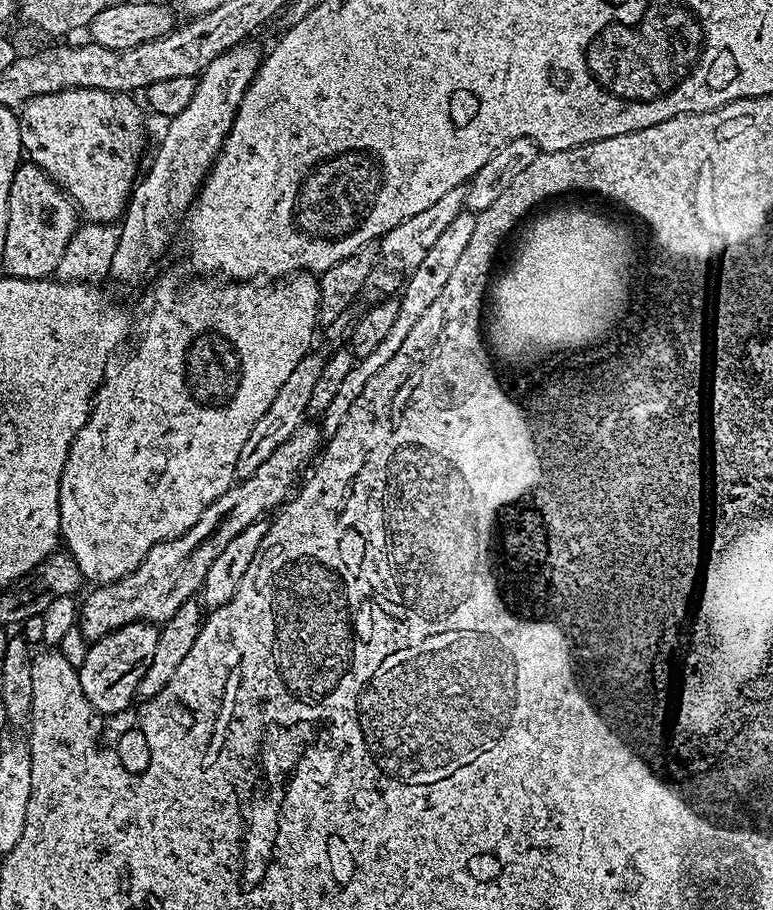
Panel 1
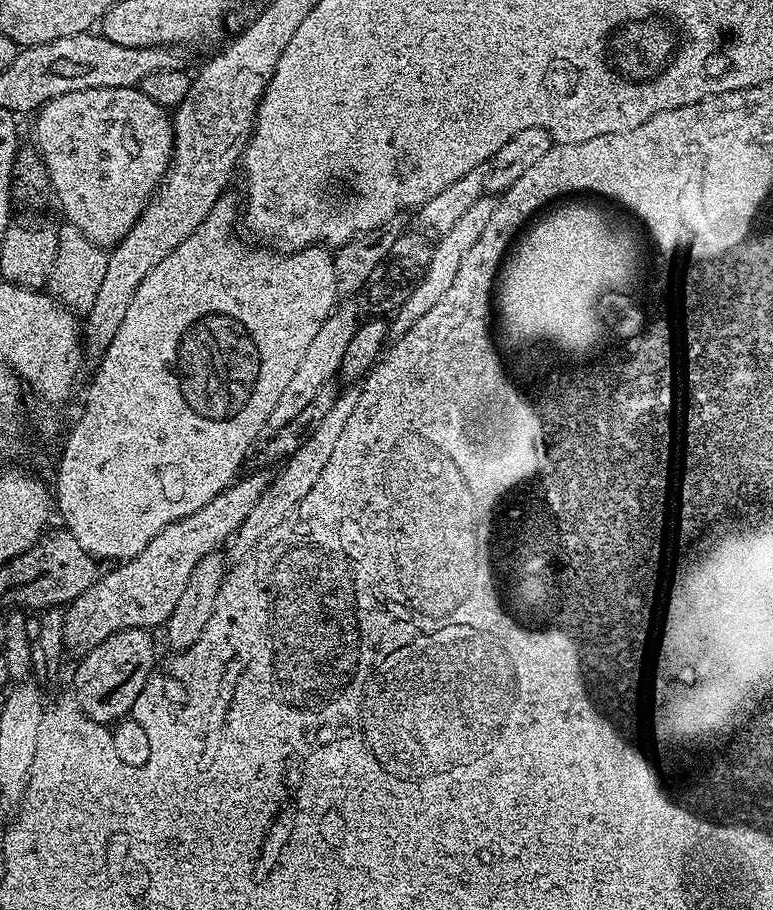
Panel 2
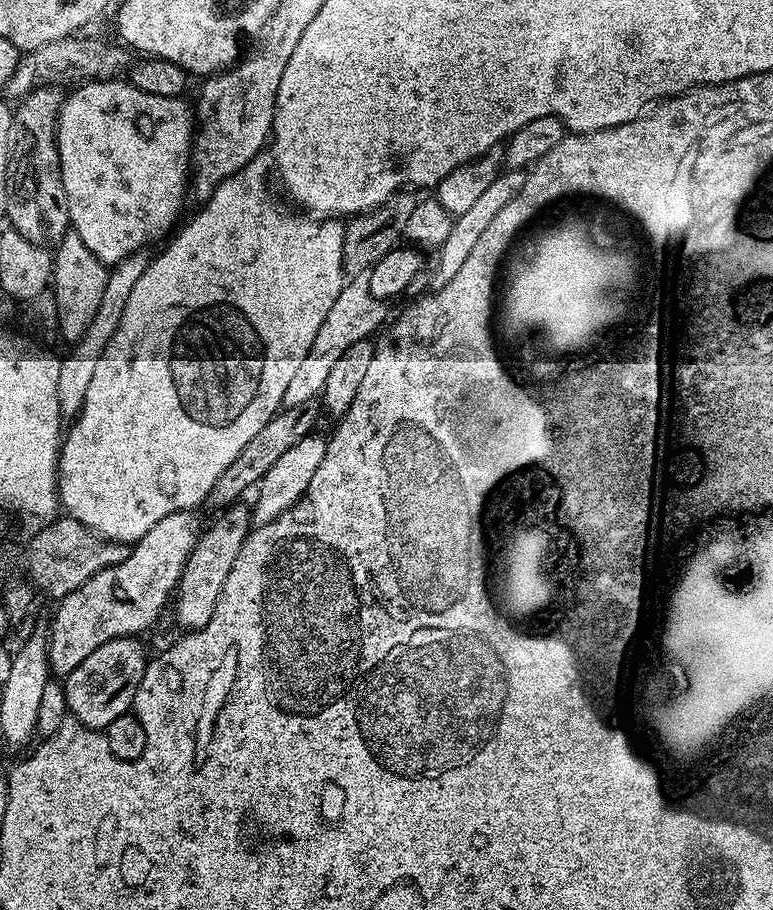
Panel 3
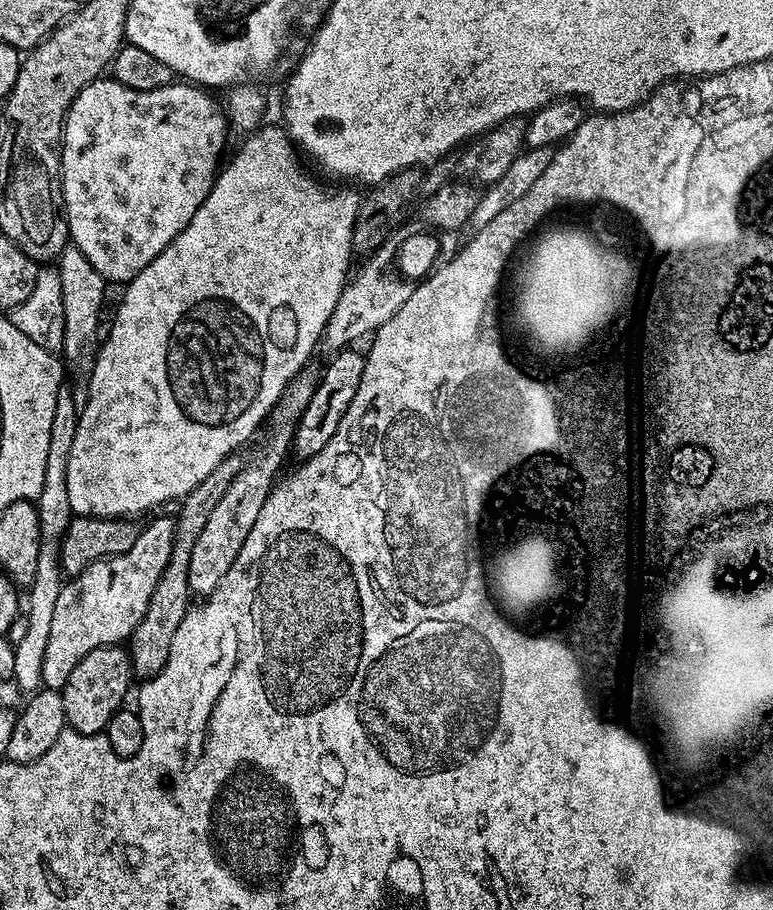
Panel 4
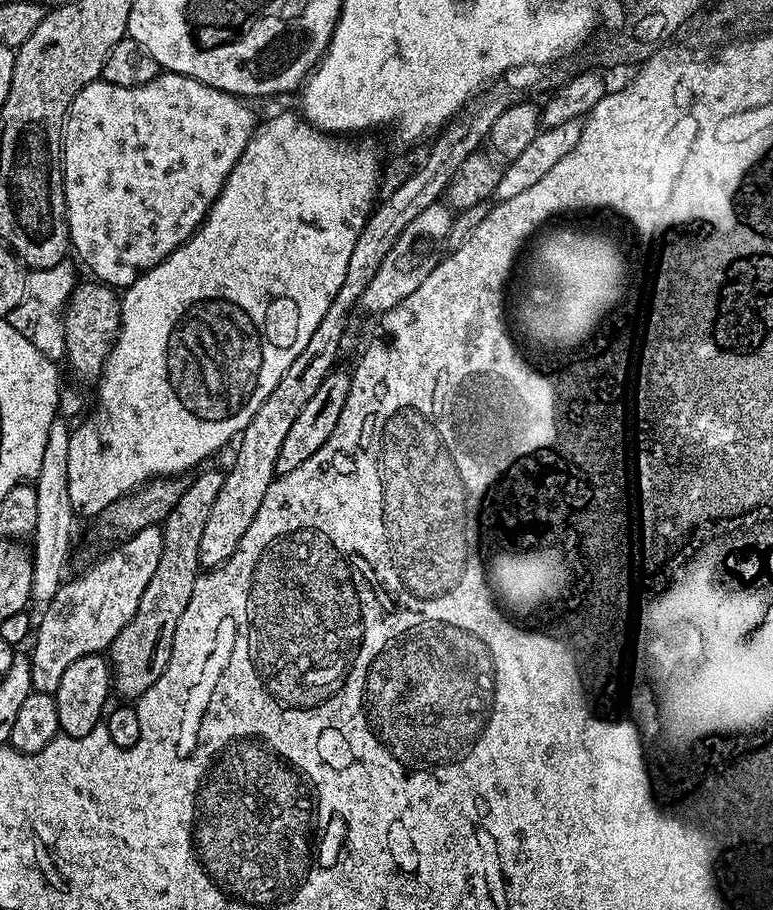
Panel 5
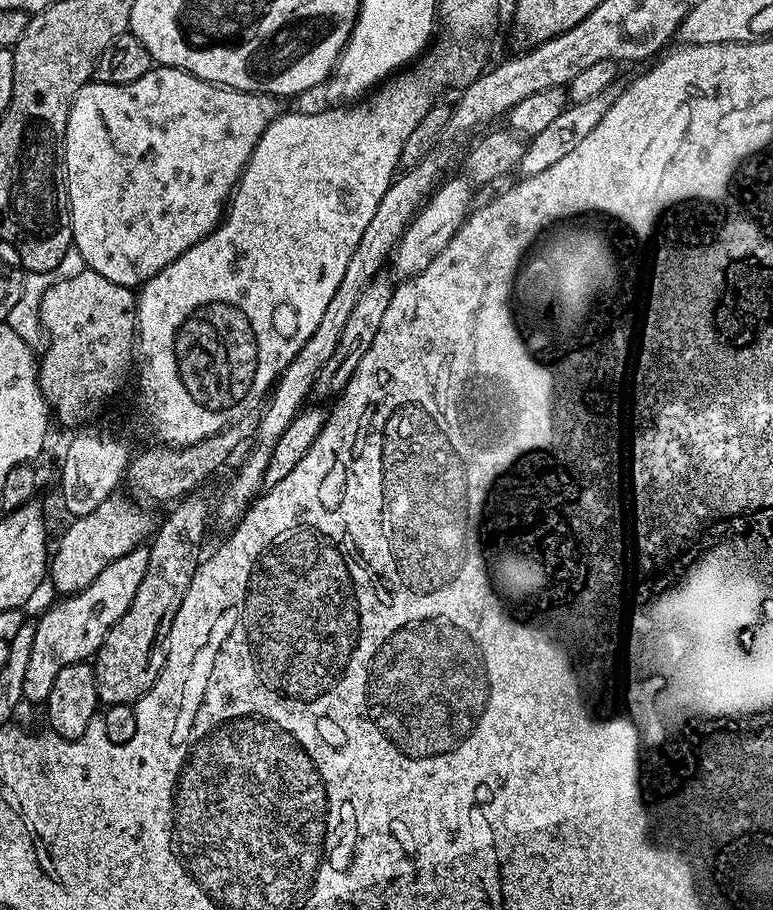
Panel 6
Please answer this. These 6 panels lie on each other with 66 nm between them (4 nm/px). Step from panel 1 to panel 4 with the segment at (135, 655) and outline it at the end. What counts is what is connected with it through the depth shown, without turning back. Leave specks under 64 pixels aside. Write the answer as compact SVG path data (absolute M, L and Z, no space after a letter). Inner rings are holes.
M123 647L99 648L90 650L78 666L74 666L74 674L66 678L66 686L61 691L63 709L67 727L74 732L87 736L101 735L107 729L110 718L119 708L125 707L128 687L134 681L132 661L128 659Z

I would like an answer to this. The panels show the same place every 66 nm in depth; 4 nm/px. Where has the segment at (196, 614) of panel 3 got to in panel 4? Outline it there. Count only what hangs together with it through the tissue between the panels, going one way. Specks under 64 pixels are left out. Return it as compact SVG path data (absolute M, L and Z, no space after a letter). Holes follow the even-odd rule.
M301 374L296 376L286 386L286 390L278 398L278 402L268 415L266 429L268 428L268 441L257 450L256 454L245 463L243 472L230 482L226 494L218 501L218 506L210 510L210 519L206 521L202 534L198 534L198 542L194 542L194 551L190 553L190 574L188 582L192 596L207 598L216 591L218 582L226 578L240 558L240 552L248 543L250 534L256 531L258 518L264 515L264 507L270 499L274 485L277 483L276 471L284 460L284 455L289 455L292 436L306 406L310 406L310 398L314 398L318 380L315 375Z

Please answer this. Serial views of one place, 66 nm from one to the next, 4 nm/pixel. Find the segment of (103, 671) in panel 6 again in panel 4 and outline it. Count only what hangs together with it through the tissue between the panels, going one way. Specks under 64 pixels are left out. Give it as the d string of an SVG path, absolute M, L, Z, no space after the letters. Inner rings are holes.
M240 454L227 456L222 462L218 462L218 466L214 466L214 470L210 470L210 474L206 474L206 478L188 496L179 501L180 513L175 513L174 516L176 533L170 550L170 562L162 578L158 580L158 586L150 598L150 606L142 622L138 622L126 644L128 659L132 661L132 670L137 677L151 678L159 674L162 666L166 666L166 658L170 658L170 642L174 642L174 630L178 630L182 618L186 618L186 614L190 611L188 600L191 599L192 591L188 575L194 542L198 542L198 534L202 534L206 521L210 519L210 510L218 506L218 501L222 499L222 494L226 494L230 482L234 482L234 478L238 478L238 474L243 472L245 463L245 457L240 457Z

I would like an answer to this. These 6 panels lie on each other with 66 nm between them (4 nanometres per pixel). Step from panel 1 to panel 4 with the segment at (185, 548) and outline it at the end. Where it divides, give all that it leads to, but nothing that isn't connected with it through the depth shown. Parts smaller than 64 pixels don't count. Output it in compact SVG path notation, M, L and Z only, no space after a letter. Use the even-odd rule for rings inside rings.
M171 515L160 516L137 531L130 550L86 566L86 570L63 585L42 657L41 685L45 689L62 690L66 678L74 674L74 666L78 666L90 650L120 646L131 637L138 622L142 622L158 580L170 562L175 533L175 519Z

